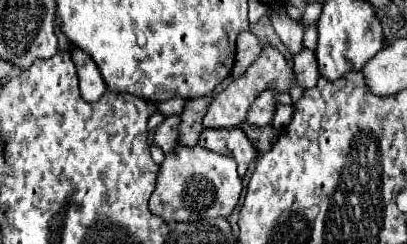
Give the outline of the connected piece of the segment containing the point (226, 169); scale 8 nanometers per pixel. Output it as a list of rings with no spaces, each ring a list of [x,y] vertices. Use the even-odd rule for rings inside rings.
[[[178,143],[176,149],[168,153],[164,163],[160,165],[156,189],[150,197],[150,211],[166,219],[168,225],[206,217],[228,217],[238,205],[240,193],[242,179],[236,173],[234,159],[208,151],[200,145],[186,147],[184,143]]]

